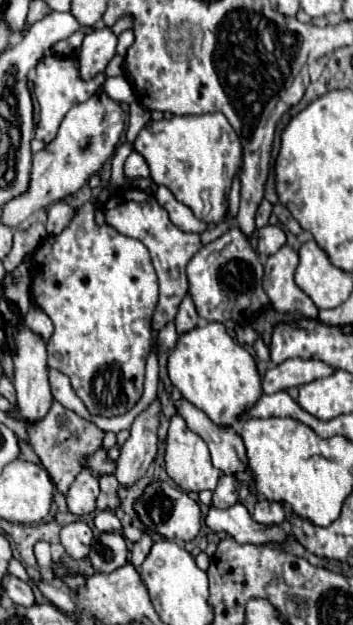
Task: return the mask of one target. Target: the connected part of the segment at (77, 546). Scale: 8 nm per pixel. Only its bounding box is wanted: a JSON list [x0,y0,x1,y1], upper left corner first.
[61,521,93,559]

